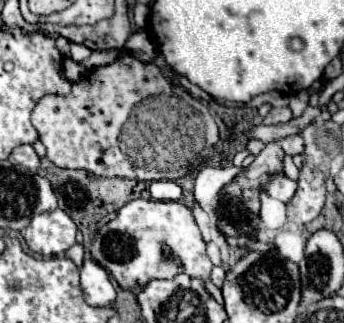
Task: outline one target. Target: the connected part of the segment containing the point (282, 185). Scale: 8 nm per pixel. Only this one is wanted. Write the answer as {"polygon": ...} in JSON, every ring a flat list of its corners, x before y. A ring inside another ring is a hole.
{"polygon":[[277,172,277,174,271,176,269,182,267,182,267,192,269,192,273,198,281,200,281,202,287,202,287,200,293,196,295,190,297,190,297,182,291,180,291,178,287,178,285,172]]}

